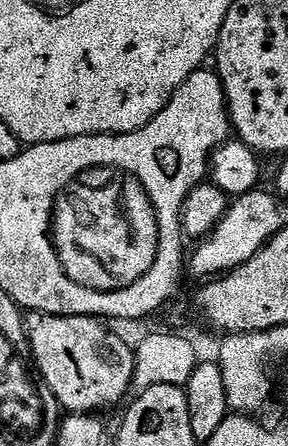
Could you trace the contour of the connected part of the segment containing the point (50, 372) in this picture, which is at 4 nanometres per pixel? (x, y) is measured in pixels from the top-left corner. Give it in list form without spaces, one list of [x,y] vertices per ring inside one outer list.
[[[46,312],[25,316],[33,362],[66,413],[101,414],[104,408],[113,408],[130,395],[136,364],[134,349],[104,326],[109,327],[92,316],[48,316]]]

